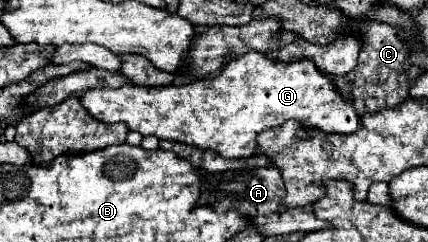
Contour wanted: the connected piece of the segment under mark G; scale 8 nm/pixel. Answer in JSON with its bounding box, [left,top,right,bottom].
[80,50,360,158]

